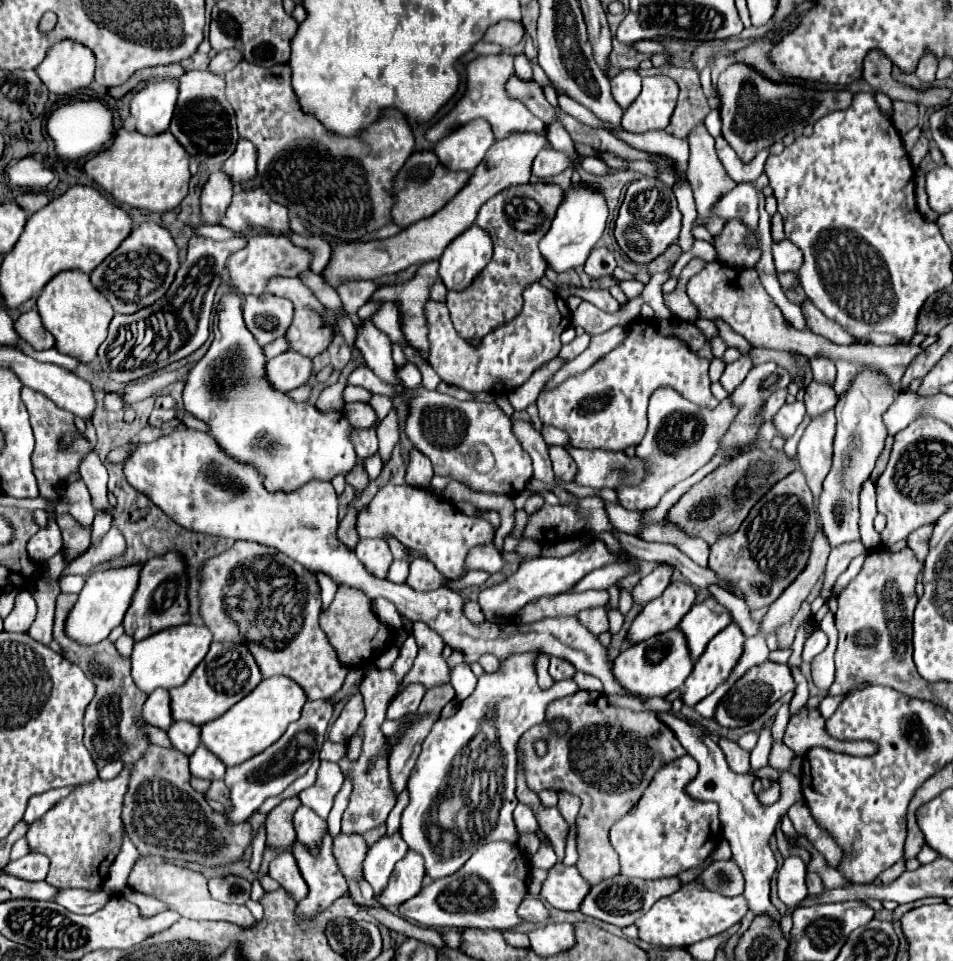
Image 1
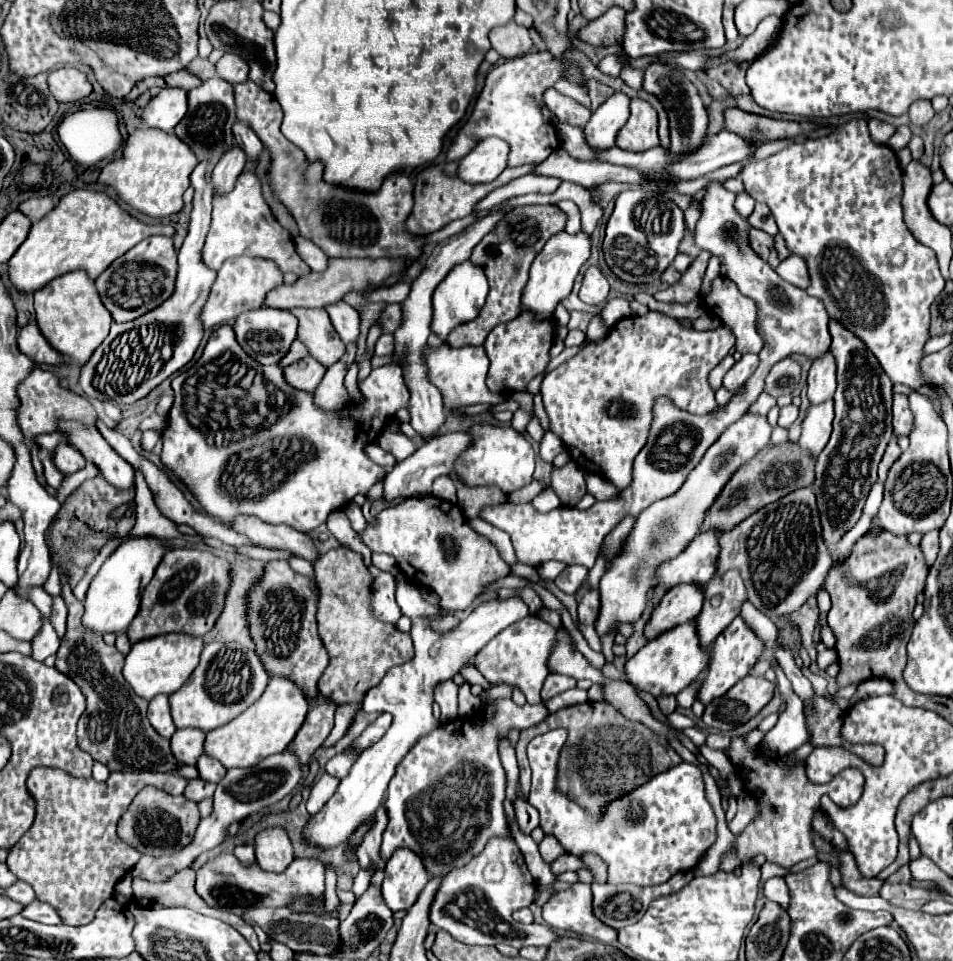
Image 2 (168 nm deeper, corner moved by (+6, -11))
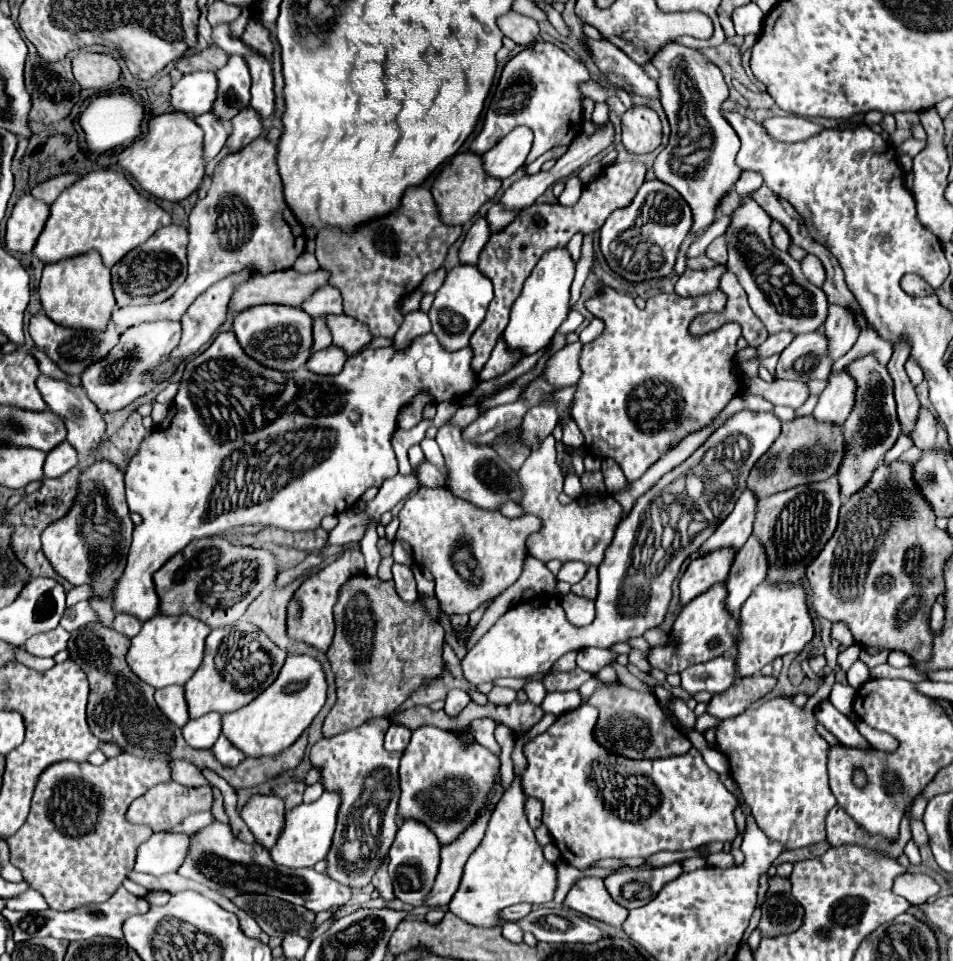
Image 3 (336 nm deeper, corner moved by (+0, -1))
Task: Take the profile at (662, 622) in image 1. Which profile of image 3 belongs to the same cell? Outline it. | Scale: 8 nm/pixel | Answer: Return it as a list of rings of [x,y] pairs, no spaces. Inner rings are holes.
[[[720,549],[716,553],[708,553],[700,559],[694,559],[680,579],[680,603],[688,605],[698,595],[706,593],[708,587],[722,583],[728,577],[728,569],[734,561],[732,549]]]

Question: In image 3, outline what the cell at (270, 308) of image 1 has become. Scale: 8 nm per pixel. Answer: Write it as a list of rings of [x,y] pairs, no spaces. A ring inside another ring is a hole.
[[[258,305],[246,311],[240,311],[234,317],[234,333],[242,349],[272,369],[292,371],[302,367],[312,355],[312,319],[304,309],[286,307],[286,305]]]

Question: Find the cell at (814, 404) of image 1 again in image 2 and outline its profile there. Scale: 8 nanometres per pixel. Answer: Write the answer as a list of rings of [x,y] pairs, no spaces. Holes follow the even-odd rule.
[[[828,349],[818,359],[814,359],[808,371],[808,399],[812,405],[832,399],[836,391],[836,361]]]

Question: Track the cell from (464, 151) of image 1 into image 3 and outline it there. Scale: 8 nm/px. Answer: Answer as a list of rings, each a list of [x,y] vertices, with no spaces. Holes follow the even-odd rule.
[[[528,127],[512,129],[512,133],[502,137],[502,141],[498,141],[490,151],[482,155],[484,171],[498,179],[510,177],[518,167],[524,165],[530,147],[532,147],[532,131]]]

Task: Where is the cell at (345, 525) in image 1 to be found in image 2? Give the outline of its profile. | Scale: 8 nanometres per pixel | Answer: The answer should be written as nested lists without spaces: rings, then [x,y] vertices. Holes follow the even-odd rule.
[[[344,547],[328,551],[316,561],[314,577],[320,591],[318,633],[330,655],[330,663],[318,679],[318,691],[336,705],[362,703],[368,689],[378,685],[390,667],[414,657],[412,639],[408,633],[398,631],[396,625],[374,619],[370,607],[374,579],[358,553]]]

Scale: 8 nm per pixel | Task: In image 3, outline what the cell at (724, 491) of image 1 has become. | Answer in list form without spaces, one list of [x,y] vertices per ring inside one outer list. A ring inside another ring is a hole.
[[[814,417],[794,419],[782,425],[780,437],[772,443],[768,453],[764,453],[764,457],[760,457],[760,461],[756,461],[756,465],[752,467],[752,473],[748,475],[748,489],[756,493],[756,499],[762,499],[796,485],[824,481],[838,471],[842,453],[844,441],[840,427],[818,423],[814,421]]]

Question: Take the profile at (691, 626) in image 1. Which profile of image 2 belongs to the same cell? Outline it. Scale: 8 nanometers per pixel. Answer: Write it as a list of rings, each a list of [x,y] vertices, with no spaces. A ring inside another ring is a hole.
[[[736,569],[726,571],[722,577],[710,579],[704,593],[704,609],[696,617],[696,623],[702,647],[708,647],[740,613],[740,607],[748,601],[748,595],[740,571]]]

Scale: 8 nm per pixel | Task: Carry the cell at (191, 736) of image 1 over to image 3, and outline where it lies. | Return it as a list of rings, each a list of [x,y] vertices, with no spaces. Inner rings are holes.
[[[208,713],[204,717],[190,719],[182,727],[182,735],[186,743],[194,749],[210,749],[216,743],[220,731],[222,731],[220,713]]]

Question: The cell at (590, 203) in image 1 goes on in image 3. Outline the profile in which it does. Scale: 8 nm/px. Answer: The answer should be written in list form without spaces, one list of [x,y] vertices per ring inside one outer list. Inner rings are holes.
[[[550,249],[544,257],[536,263],[536,269],[524,283],[520,297],[512,305],[510,323],[504,329],[504,339],[508,341],[510,349],[520,349],[524,355],[532,355],[544,345],[548,345],[566,319],[570,311],[570,285],[574,281],[574,259],[568,249]]]

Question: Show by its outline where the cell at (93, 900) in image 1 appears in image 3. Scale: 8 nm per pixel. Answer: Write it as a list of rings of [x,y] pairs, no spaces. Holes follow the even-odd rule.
[[[28,889],[26,893],[8,899],[6,907],[12,911],[44,911],[48,909],[48,903],[44,901],[44,897],[40,897],[40,893],[36,893],[34,889]]]

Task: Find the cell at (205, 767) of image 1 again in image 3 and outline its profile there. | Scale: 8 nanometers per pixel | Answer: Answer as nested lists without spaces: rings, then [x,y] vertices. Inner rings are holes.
[[[222,735],[218,737],[218,741],[212,745],[212,753],[214,757],[226,765],[226,767],[236,767],[242,759],[244,759],[244,753],[240,753],[234,745],[230,745],[228,739],[224,739]]]

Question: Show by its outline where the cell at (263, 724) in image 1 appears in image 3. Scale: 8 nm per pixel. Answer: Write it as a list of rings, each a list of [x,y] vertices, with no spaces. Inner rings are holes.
[[[290,655],[276,681],[246,707],[222,715],[222,735],[246,757],[276,755],[288,749],[312,723],[326,701],[326,679],[316,659],[308,655]]]

